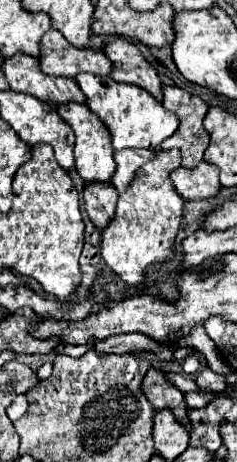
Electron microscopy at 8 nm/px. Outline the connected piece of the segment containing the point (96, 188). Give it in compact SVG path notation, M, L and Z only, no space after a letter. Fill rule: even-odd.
M87 183L83 199L85 199L85 209L91 219L91 223L97 229L105 229L109 221L115 217L115 207L117 207L117 191L113 191L111 183Z

